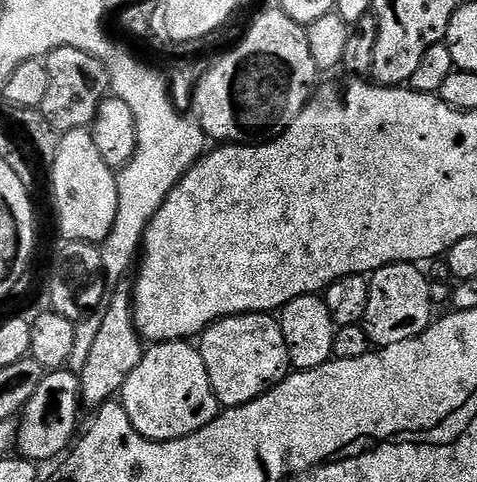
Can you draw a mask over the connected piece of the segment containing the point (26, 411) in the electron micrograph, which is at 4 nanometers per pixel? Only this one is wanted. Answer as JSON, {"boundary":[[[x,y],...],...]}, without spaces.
{"boundary":[[[70,370],[48,371],[37,390],[33,390],[33,398],[29,398],[29,402],[23,407],[19,420],[18,455],[22,459],[36,462],[51,460],[59,455],[62,457],[80,435],[79,408],[81,409],[82,404],[83,395],[76,373]]]}

